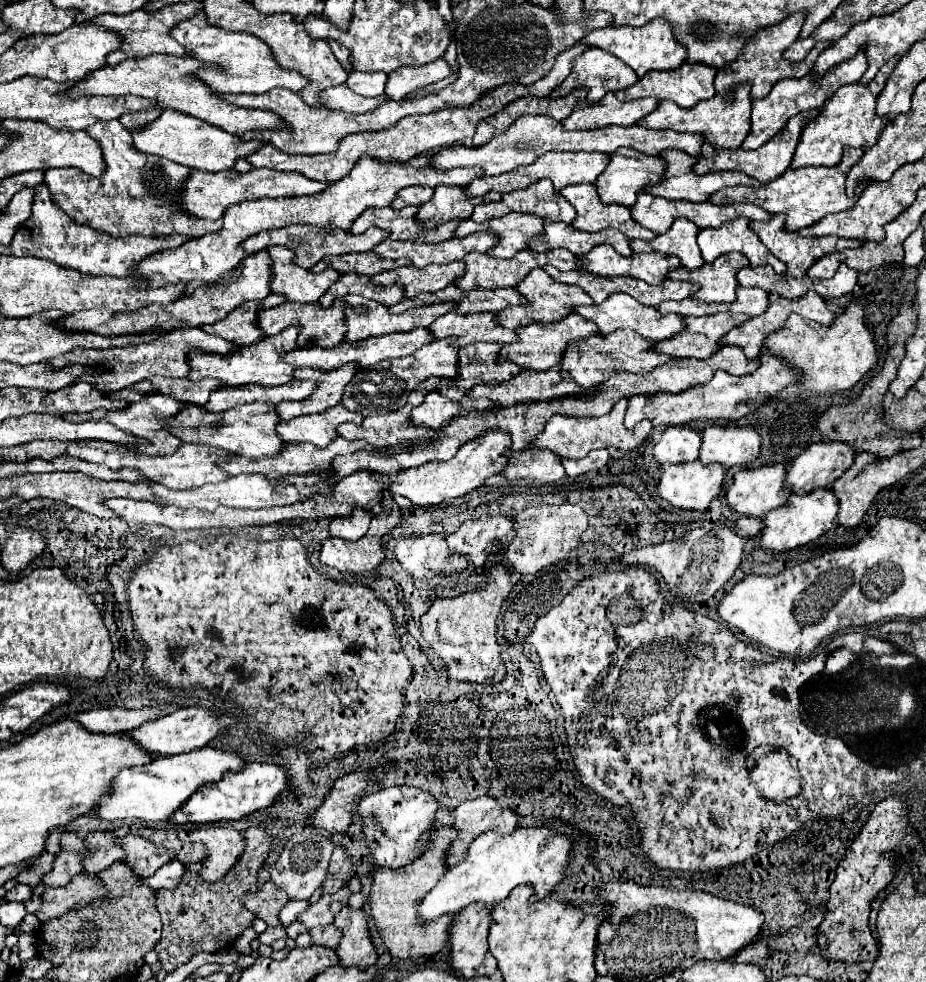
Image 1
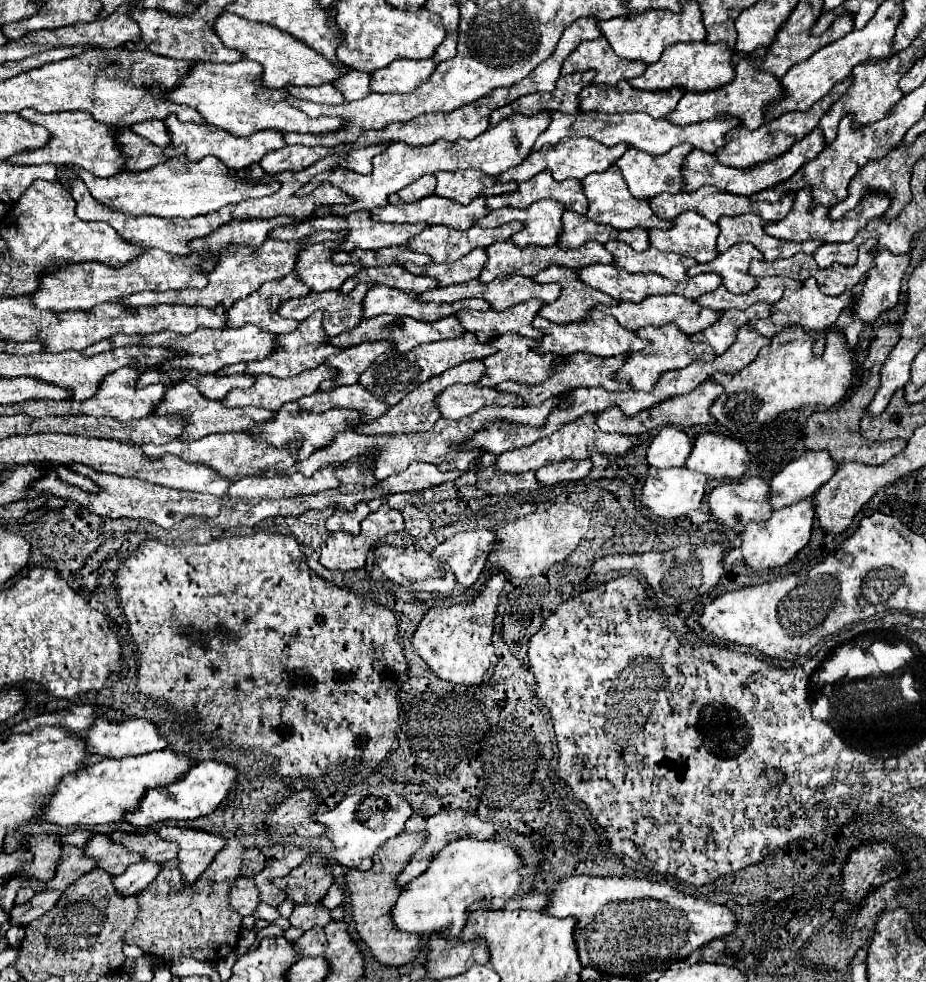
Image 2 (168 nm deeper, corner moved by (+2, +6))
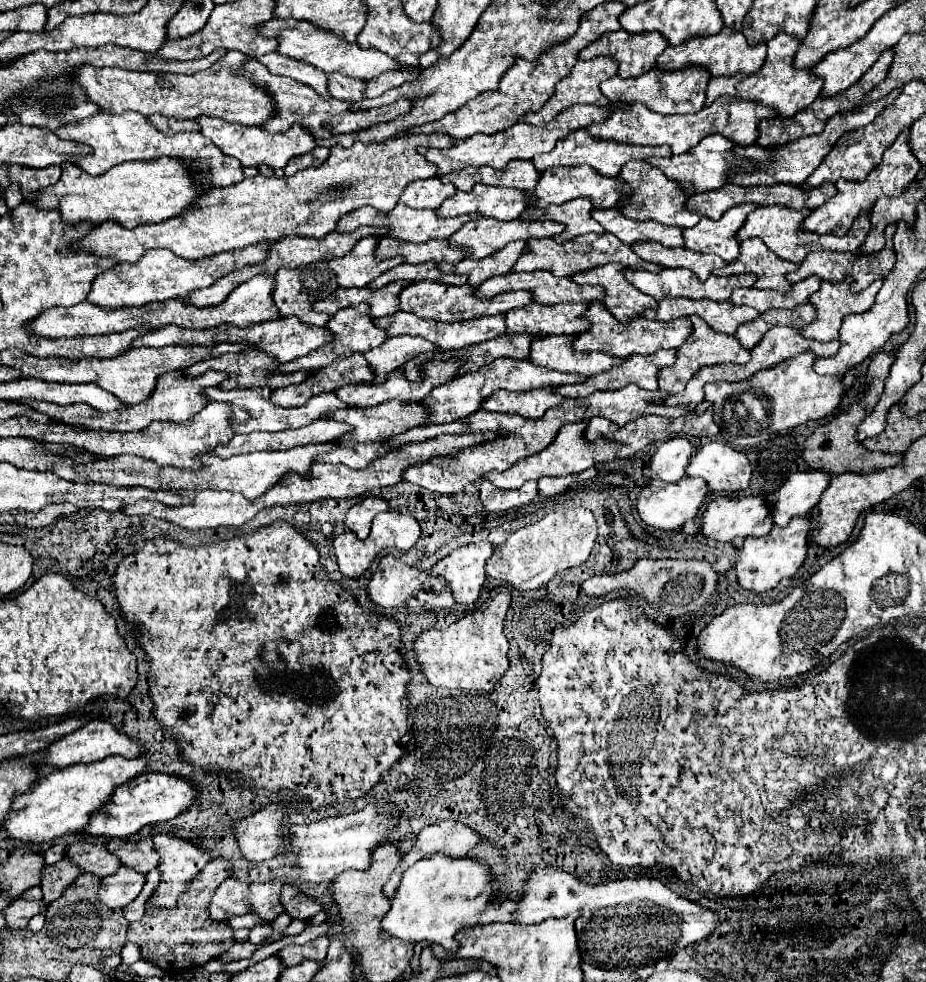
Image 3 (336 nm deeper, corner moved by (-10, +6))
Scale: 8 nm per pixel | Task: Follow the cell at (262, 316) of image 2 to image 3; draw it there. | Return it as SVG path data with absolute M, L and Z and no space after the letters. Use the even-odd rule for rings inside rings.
M311 262L305 268L281 268L277 272L273 300L275 300L281 316L293 316L293 314L297 314L299 318L303 318L303 322L309 322L311 326L325 326L333 316L331 314L319 314L319 312L315 312L313 304L317 300L325 300L337 288L339 288L337 276L333 274L333 270L329 270L327 262ZM309 296L311 296L311 304L309 304Z

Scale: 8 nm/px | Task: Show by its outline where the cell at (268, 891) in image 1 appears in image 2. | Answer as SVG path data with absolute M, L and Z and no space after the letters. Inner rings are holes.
M239 876L233 882L229 898L231 898L231 908L235 912L239 912L241 916L251 916L257 910L257 906L261 904L257 884L253 878L247 878L247 876Z

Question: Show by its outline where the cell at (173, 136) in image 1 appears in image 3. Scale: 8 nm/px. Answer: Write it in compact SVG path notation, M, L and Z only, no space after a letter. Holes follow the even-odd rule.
M197 118L201 124L201 134L205 134L207 138L213 140L213 144L227 156L233 156L241 162L241 166L269 166L273 170L283 168L291 158L295 156L303 156L307 152L311 152L313 148L317 148L317 140L313 134L309 134L309 130L305 130L303 126L293 126L283 134L271 134L267 130L263 130L261 126L241 126L235 122L227 122L223 118Z

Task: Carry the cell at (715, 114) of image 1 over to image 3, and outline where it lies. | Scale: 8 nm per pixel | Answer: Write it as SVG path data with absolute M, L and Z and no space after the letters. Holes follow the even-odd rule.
M779 32L775 38L771 38L767 42L767 58L765 58L765 64L761 66L761 70L757 70L755 74L733 74L733 76L711 78L711 82L707 86L707 102L705 104L711 104L715 98L729 94L735 98L755 100L759 104L773 106L779 112L779 116L791 118L793 114L801 112L805 106L809 106L819 96L819 92L823 88L823 78L817 78L811 72L811 68L797 70L793 66L793 58L795 58L799 46L801 44L795 36Z

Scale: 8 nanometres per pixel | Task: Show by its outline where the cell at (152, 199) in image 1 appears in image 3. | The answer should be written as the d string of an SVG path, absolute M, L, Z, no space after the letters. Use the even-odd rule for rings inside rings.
M433 132L391 136L383 142L371 144L355 140L351 148L333 146L329 158L317 168L307 168L297 172L295 176L283 178L267 178L261 174L255 178L245 178L243 182L229 188L217 188L215 200L209 202L209 198L203 198L197 208L189 208L187 212L159 224L145 224L133 230L125 230L123 226L117 226L117 222L103 222L101 226L93 228L91 234L77 240L71 250L83 250L101 258L113 258L119 264L131 264L137 262L151 248L167 248L185 260L201 260L263 240L277 242L279 238L291 234L325 238L337 228L337 222L345 214L361 206L373 206L381 212L389 212L393 210L409 182L421 178L435 178L437 166L429 164L417 152L419 146L451 148L453 144L455 142L449 134Z

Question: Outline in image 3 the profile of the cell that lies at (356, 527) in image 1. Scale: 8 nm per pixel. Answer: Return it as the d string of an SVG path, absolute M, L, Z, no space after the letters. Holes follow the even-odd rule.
M365 498L363 502L355 504L345 518L347 530L357 534L357 538L365 540L371 530L371 522L379 512L387 512L389 504L383 498Z

